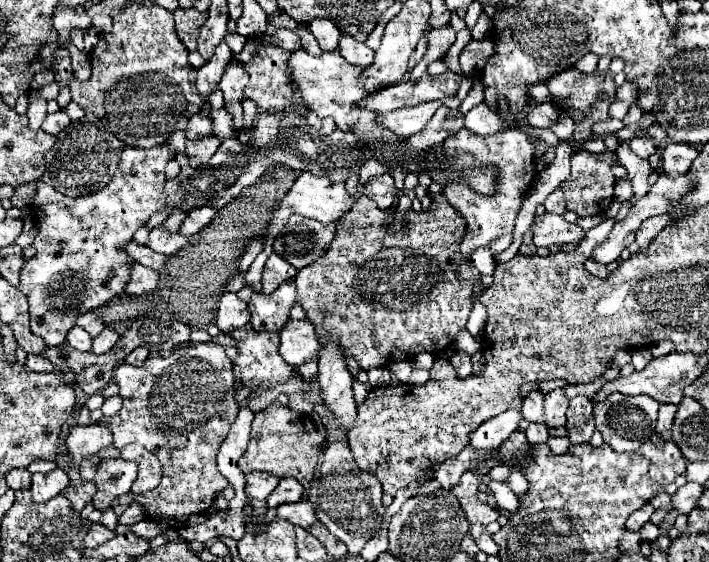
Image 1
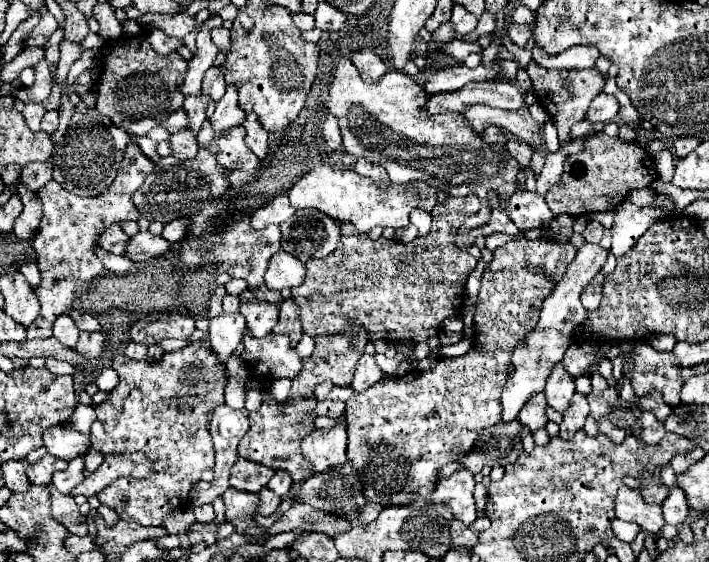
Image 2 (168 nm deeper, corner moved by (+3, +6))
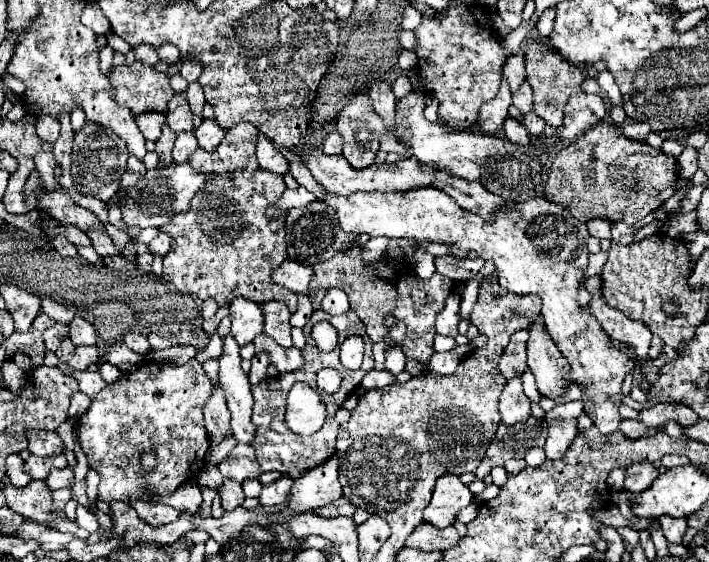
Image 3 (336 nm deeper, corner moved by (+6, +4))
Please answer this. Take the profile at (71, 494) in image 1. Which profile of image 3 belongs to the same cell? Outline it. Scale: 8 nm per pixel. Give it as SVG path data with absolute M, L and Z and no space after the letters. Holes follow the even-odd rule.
M53 470L53 472L49 472L45 482L51 490L59 490L59 488L65 488L65 486L73 486L75 478L73 478L71 470Z

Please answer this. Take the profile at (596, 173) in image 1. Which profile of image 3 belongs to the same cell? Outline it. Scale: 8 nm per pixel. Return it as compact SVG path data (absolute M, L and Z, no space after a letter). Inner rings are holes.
M601 122L557 152L545 186L545 200L563 206L581 222L605 218L635 224L673 194L677 178L673 156L645 142L625 138L617 126Z

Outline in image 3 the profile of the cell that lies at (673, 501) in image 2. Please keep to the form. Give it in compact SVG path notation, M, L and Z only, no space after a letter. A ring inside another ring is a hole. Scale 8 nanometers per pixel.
M661 516L659 522L661 522L661 528L663 528L665 538L667 538L669 542L679 544L679 542L681 542L681 536L683 536L685 530L687 530L687 520L685 520L685 518L673 520L671 516Z

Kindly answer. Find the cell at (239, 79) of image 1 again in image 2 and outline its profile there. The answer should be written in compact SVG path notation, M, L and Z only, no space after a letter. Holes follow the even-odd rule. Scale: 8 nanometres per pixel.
M228 86L224 98L220 102L216 102L216 110L208 118L208 122L212 124L214 132L224 132L224 130L244 124L244 120L246 120L246 112L238 108L236 86Z

